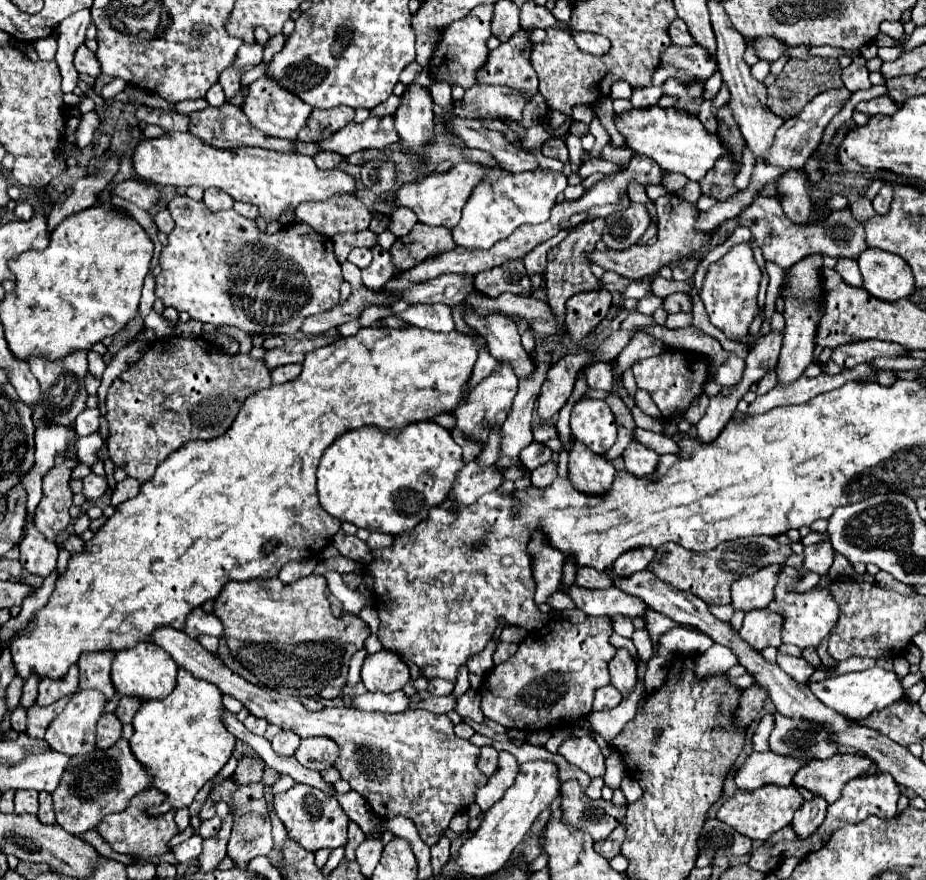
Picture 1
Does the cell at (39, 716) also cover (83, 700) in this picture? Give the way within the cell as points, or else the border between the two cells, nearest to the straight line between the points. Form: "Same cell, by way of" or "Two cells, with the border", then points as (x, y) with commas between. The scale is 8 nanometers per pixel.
Two cells, with the border (44, 739), (48, 725), (50, 725), (50, 723), (64, 710), (64, 707), (68, 704), (68, 701), (70, 701), (70, 699), (73, 697), (73, 694)

